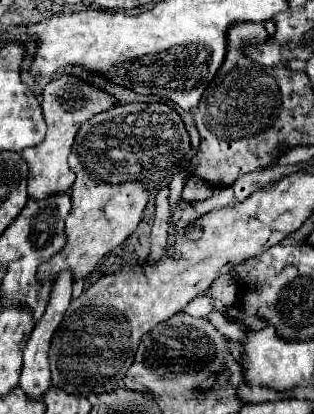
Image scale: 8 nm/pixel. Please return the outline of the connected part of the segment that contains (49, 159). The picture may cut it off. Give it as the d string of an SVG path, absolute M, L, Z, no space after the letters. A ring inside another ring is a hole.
M62 74L58 78L54 78L42 94L42 112L44 112L44 120L48 126L46 138L40 146L32 148L32 150L24 150L22 158L28 164L28 198L30 200L42 200L54 194L64 194L70 190L70 186L74 184L72 170L68 168L68 154L70 148L74 144L74 136L78 132L78 128L92 118L94 114L100 114L108 108L114 106L114 98L94 86L86 86L80 78Z

